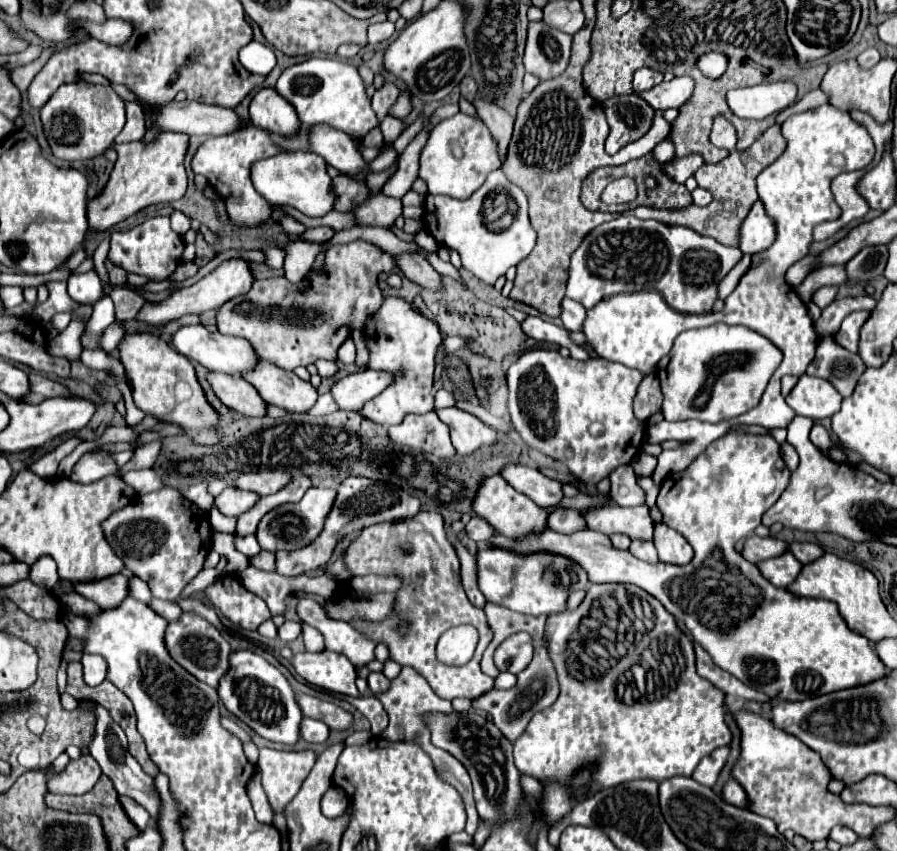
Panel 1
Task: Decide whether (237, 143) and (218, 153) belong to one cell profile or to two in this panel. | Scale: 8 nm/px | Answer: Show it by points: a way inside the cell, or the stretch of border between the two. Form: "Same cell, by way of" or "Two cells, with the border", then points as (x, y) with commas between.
Same cell, by way of (229, 151)

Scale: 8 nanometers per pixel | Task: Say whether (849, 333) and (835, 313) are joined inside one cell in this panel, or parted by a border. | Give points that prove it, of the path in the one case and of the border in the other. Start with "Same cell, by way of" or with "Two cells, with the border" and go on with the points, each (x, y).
Two cells, with the border (834, 336), (839, 332), (842, 322), (845, 320), (845, 317), (847, 315), (850, 315), (851, 313), (857, 311), (870, 312)

